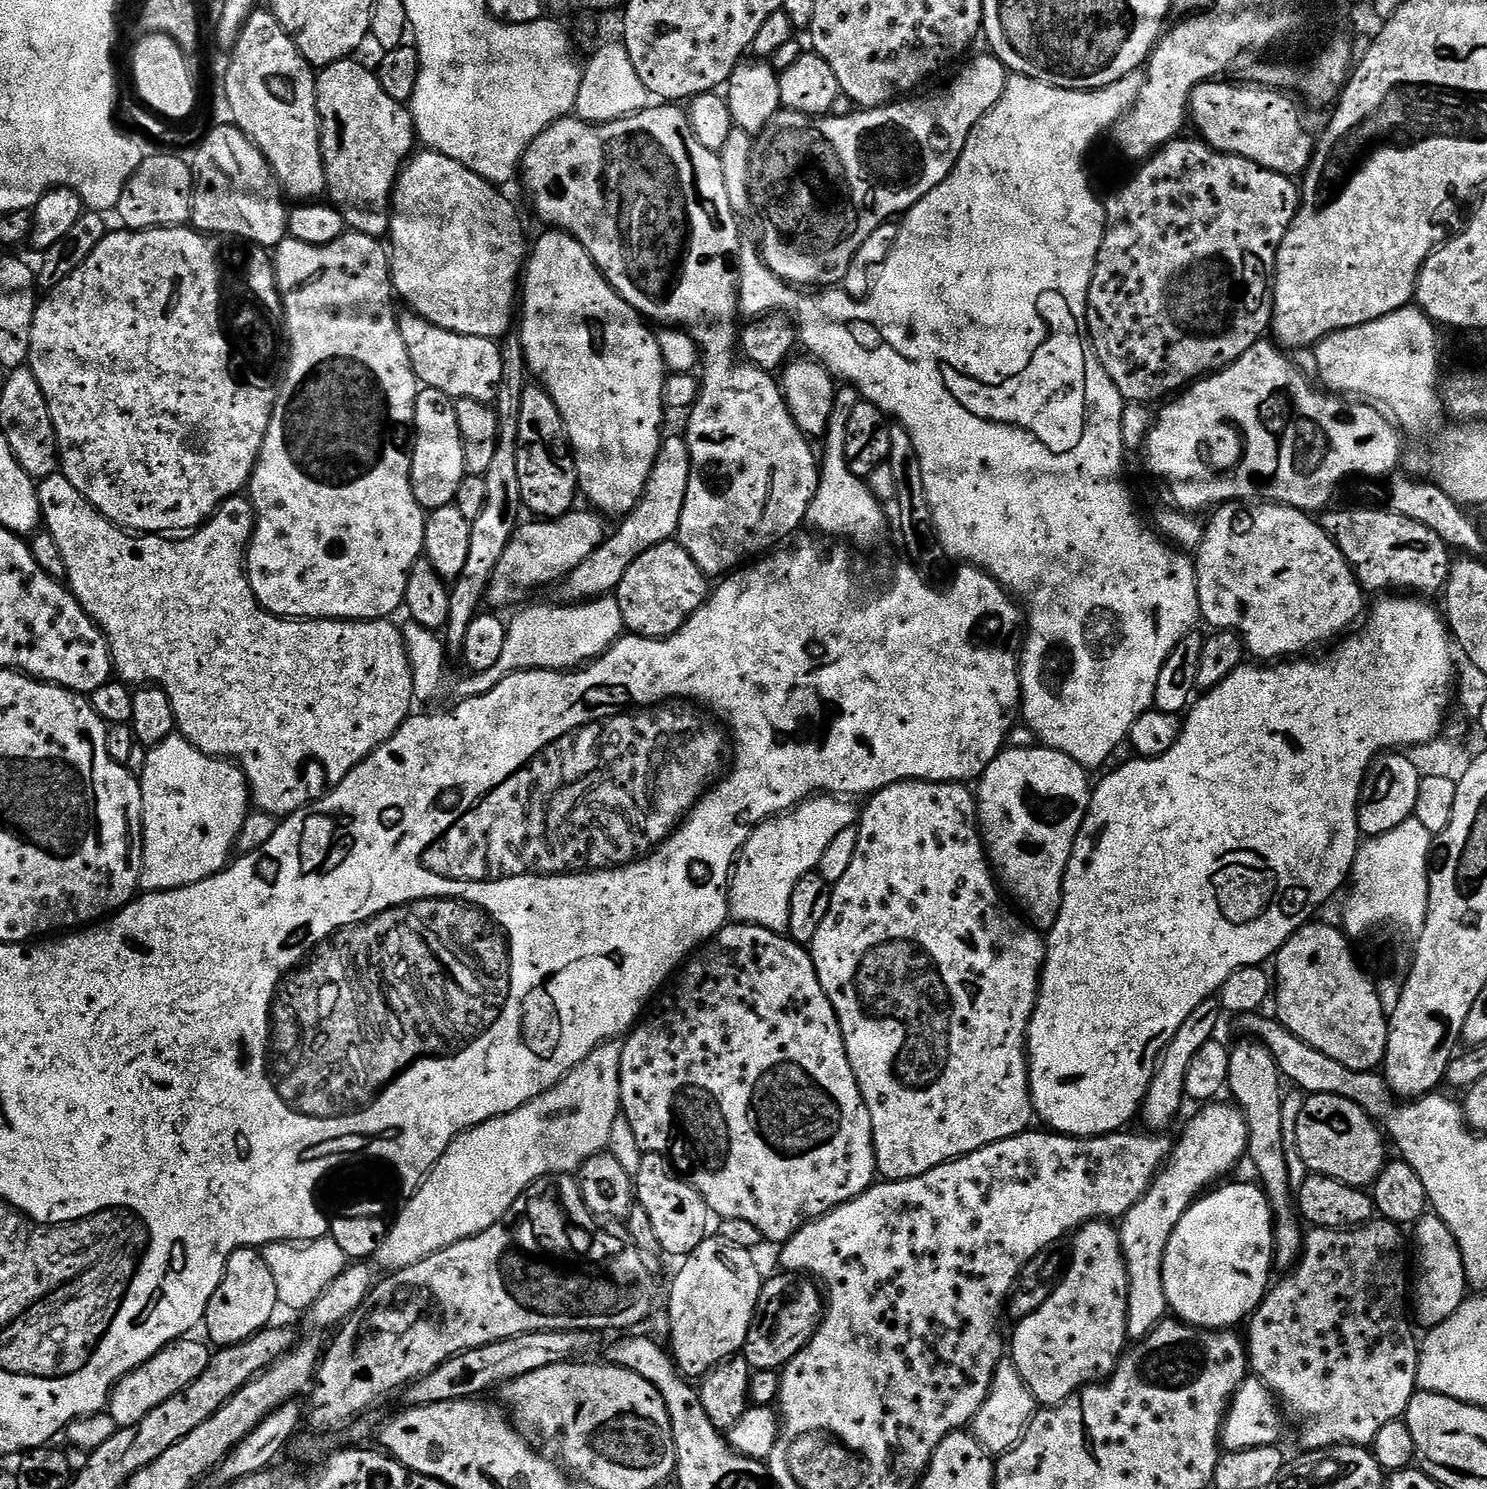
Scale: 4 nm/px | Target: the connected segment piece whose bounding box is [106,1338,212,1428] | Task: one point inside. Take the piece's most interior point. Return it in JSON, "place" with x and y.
{"place":[171,1370]}

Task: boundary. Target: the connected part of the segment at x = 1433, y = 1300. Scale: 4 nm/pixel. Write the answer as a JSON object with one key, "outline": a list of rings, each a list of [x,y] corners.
{"outline":[[[1426,1214],[1414,1225],[1414,1320],[1427,1330],[1446,1322],[1458,1310],[1469,1291],[1466,1270],[1462,1266],[1462,1254],[1456,1245],[1454,1234],[1443,1224],[1439,1216]]]}

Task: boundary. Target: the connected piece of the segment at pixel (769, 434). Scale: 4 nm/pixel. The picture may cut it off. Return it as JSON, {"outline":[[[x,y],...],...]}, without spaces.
{"outline":[[[664,102],[659,106],[660,108],[654,108],[654,106],[647,106],[641,109],[640,112],[634,113],[632,116],[622,117],[616,121],[606,121],[603,124],[591,124],[584,120],[577,118],[575,115],[569,114],[564,119],[556,120],[550,127],[545,129],[544,132],[538,134],[536,138],[529,144],[529,148],[524,152],[524,159],[522,161],[522,176],[524,172],[524,188],[528,191],[528,196],[532,199],[532,208],[536,211],[536,216],[540,220],[545,220],[548,226],[561,232],[566,232],[568,235],[574,237],[580,245],[590,254],[592,263],[596,265],[596,268],[606,279],[612,289],[619,294],[619,296],[631,306],[635,312],[639,312],[644,317],[645,321],[651,322],[653,325],[664,324],[665,329],[668,330],[683,330],[692,337],[694,343],[696,343],[697,349],[702,353],[702,368],[704,364],[704,376],[702,375],[702,387],[699,396],[696,397],[695,404],[692,405],[688,416],[688,432],[686,431],[686,439],[688,442],[688,449],[690,450],[690,486],[686,486],[686,506],[682,506],[682,518],[680,519],[680,530],[678,533],[678,542],[686,550],[686,554],[690,554],[690,558],[694,558],[694,562],[704,572],[705,576],[709,578],[720,578],[725,574],[731,574],[741,566],[747,565],[749,562],[755,561],[757,558],[763,557],[765,554],[771,553],[796,527],[801,523],[802,525],[808,519],[808,511],[812,505],[812,499],[814,494],[818,490],[818,482],[820,481],[820,465],[818,463],[818,456],[812,453],[809,437],[804,435],[804,431],[794,422],[792,412],[788,408],[788,404],[784,400],[784,393],[781,385],[776,384],[773,373],[764,372],[760,368],[755,368],[754,365],[747,362],[741,362],[738,359],[738,323],[736,324],[736,316],[740,312],[740,277],[738,275],[738,261],[740,259],[740,245],[742,243],[742,237],[740,237],[740,224],[738,221],[738,213],[730,206],[730,197],[726,195],[726,182],[722,179],[722,162],[719,155],[710,150],[706,150],[706,146],[702,146],[702,142],[698,142],[698,138],[694,134],[692,129],[692,123],[688,121],[687,111],[683,107],[677,106],[672,102]]]}

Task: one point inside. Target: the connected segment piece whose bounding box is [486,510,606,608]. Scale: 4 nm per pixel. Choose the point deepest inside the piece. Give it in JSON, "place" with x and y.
{"place":[538,554]}

